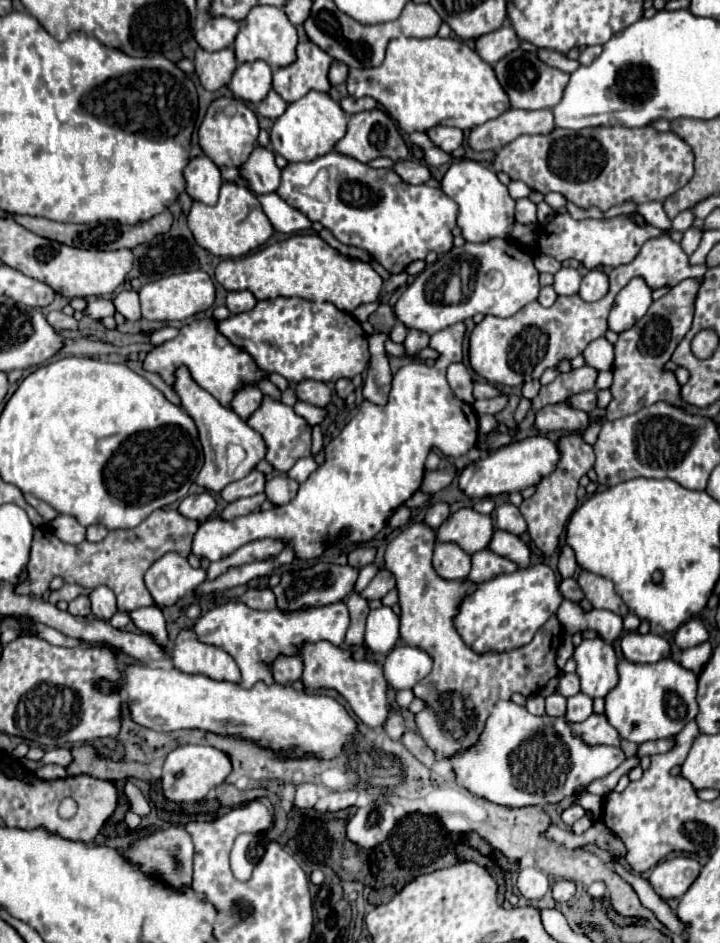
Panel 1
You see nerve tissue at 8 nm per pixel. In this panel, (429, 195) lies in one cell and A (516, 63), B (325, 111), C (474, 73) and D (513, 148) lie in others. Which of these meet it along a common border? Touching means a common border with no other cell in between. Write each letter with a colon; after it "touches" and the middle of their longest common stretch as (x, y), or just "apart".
A: apart
B: touches (312, 159)
C: apart
D: apart

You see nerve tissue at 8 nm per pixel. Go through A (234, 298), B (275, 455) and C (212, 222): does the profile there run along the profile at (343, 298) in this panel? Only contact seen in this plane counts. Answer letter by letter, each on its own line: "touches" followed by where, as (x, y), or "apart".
A: touches (248, 291)
B: apart
C: touches (241, 256)

